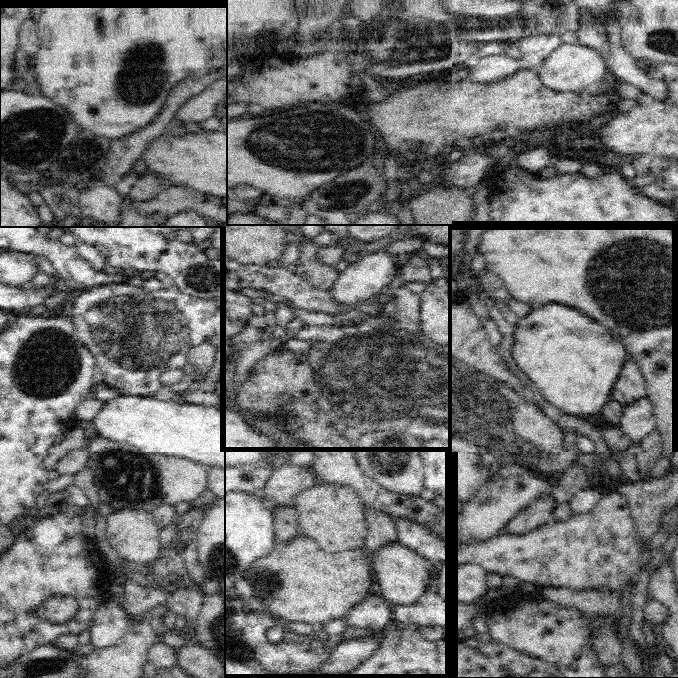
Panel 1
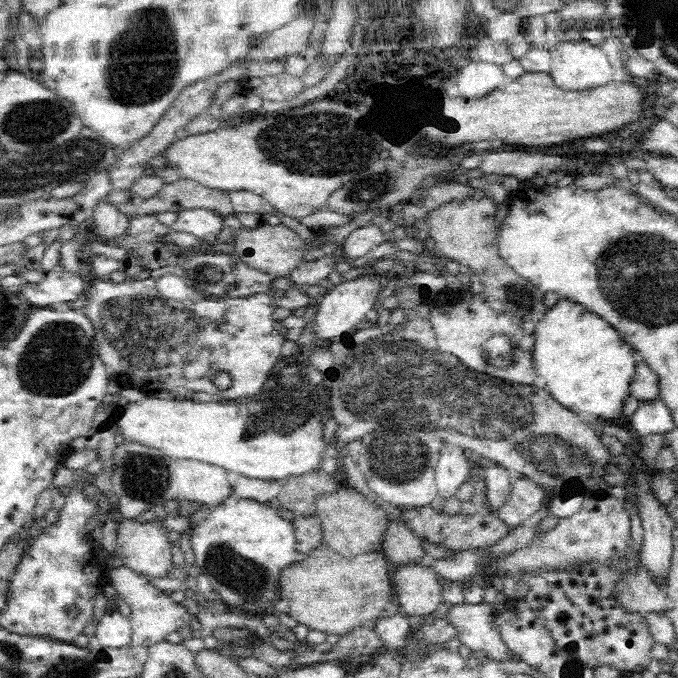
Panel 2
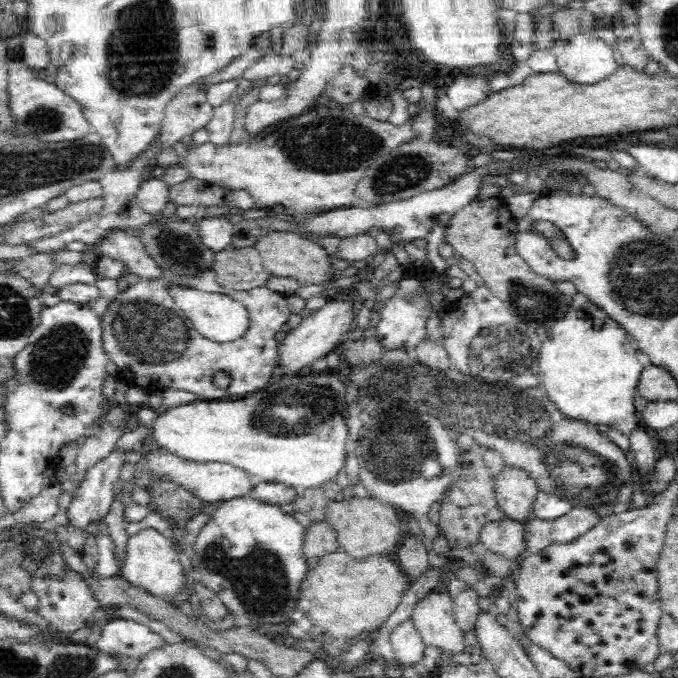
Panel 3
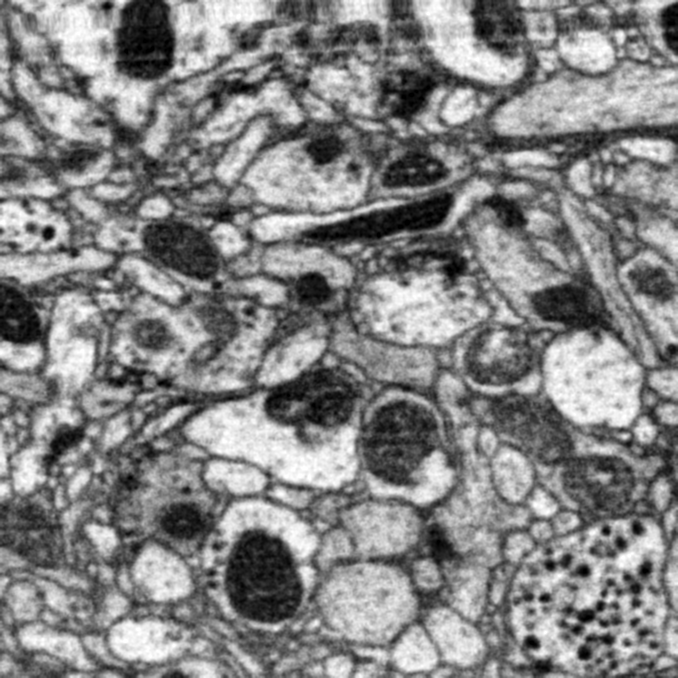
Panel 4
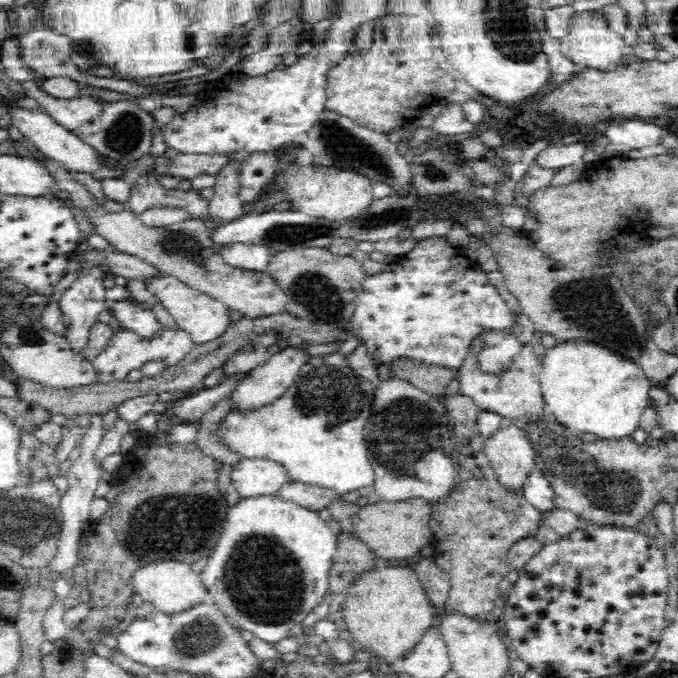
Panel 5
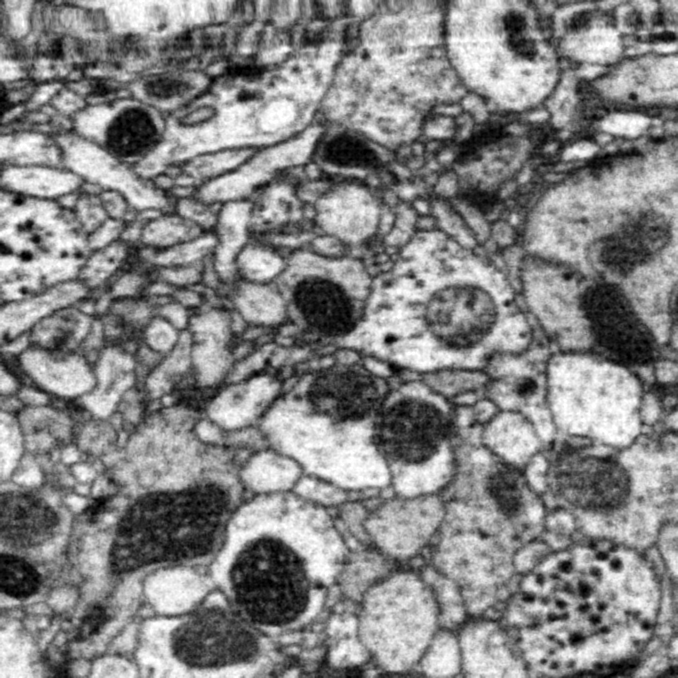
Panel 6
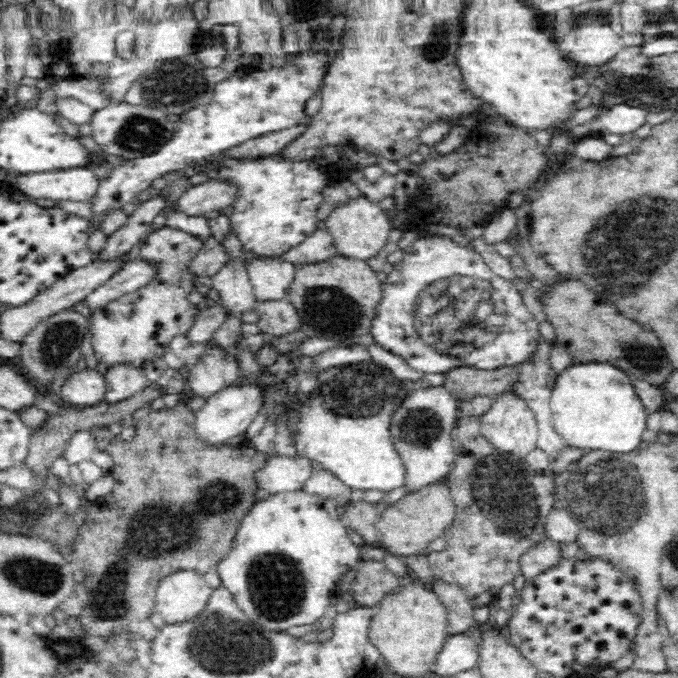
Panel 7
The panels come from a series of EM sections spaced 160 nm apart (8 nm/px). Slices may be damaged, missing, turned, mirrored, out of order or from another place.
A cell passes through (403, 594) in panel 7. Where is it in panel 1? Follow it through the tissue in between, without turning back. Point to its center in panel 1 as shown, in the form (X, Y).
(299, 583)

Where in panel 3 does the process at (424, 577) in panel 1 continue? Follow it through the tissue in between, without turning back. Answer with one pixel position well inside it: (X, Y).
(434, 619)

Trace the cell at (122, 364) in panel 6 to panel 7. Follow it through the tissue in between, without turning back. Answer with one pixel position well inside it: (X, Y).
(124, 382)

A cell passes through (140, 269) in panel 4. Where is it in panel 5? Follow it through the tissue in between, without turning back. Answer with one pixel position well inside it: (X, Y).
(206, 320)

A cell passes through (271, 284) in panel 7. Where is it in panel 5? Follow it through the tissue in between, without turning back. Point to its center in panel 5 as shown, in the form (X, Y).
(252, 257)

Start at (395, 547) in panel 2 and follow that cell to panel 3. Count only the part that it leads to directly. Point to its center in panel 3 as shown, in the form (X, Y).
(414, 561)

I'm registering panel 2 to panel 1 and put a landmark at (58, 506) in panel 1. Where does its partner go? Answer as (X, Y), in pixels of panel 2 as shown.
(61, 507)

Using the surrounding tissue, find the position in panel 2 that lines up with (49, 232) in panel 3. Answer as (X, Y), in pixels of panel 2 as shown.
(49, 232)

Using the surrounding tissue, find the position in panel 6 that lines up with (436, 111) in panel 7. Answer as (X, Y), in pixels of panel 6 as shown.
(436, 111)

